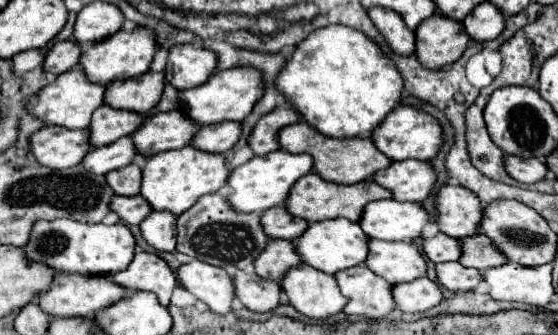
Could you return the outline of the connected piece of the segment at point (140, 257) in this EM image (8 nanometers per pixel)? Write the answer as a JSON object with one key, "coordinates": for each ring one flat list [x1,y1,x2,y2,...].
{"coordinates":[[140,252,134,256,130,266,112,276,114,282,128,290,154,292,162,306,170,304,172,290,176,288,176,276,170,266,152,252]]}

